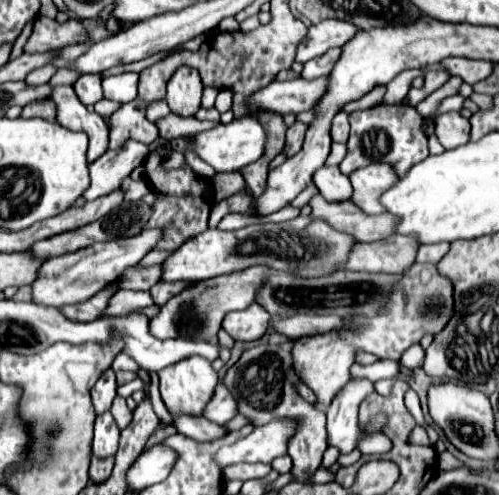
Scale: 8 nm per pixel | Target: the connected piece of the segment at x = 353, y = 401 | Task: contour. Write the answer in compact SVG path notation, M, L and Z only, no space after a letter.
M353 378L339 390L327 410L329 446L337 446L341 454L351 452L361 438L361 432L357 428L357 410L363 398L367 398L367 394L371 392L375 392L373 382Z

